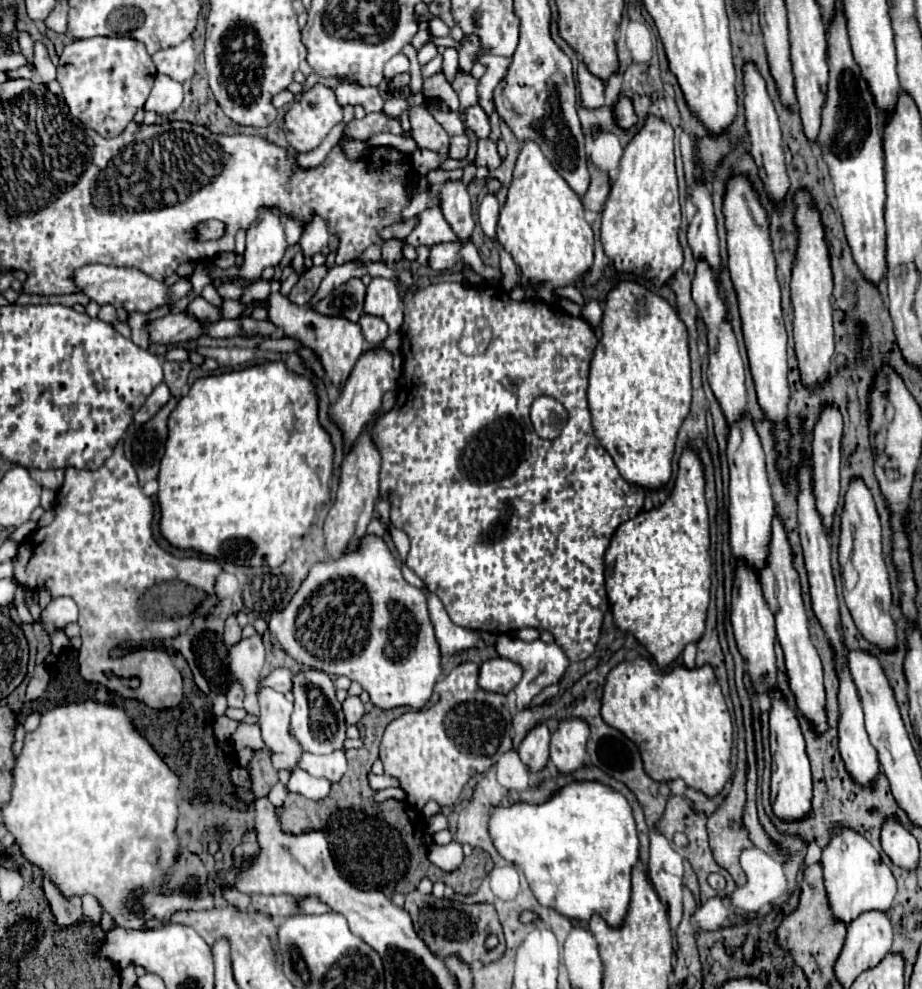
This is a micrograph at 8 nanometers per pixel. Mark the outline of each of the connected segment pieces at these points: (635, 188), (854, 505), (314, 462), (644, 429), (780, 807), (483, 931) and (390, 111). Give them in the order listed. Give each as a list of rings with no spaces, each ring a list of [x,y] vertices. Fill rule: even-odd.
[[[648,116],[622,152],[618,176],[602,212],[602,246],[616,270],[644,274],[656,286],[666,284],[684,262],[678,244],[680,202],[672,142],[672,126],[656,116]]]
[[[852,480],[846,492],[846,504],[842,512],[840,526],[840,566],[852,564],[858,572],[858,584],[854,590],[844,592],[846,606],[856,622],[860,634],[882,652],[892,652],[898,644],[896,638],[896,620],[890,614],[892,608],[892,588],[888,570],[882,556],[882,538],[880,538],[880,518],[872,500],[870,490],[862,480]]]
[[[282,360],[278,362],[266,362],[260,366],[250,366],[244,370],[236,370],[218,374],[218,376],[204,376],[198,378],[190,392],[178,402],[178,406],[172,410],[168,418],[168,442],[166,452],[160,462],[160,490],[158,490],[158,502],[160,502],[160,530],[162,536],[182,548],[182,550],[198,550],[202,554],[208,554],[212,558],[222,558],[232,564],[240,566],[280,566],[286,560],[286,554],[292,548],[292,540],[302,538],[308,534],[314,516],[318,508],[330,502],[330,480],[334,474],[334,446],[330,440],[330,434],[322,428],[318,420],[318,394],[314,382],[304,376],[296,374],[286,368]]]
[[[624,280],[608,292],[600,328],[602,338],[598,340],[598,346],[594,350],[588,378],[588,406],[596,438],[614,458],[626,482],[652,490],[660,488],[672,476],[676,434],[690,410],[692,398],[686,326],[680,320],[678,312],[662,296],[654,294],[652,290],[634,280]]]
[[[774,690],[768,694],[772,698],[772,712],[770,712],[770,750],[772,750],[772,792],[770,792],[770,804],[774,814],[784,822],[798,822],[810,818],[812,812],[812,776],[810,776],[810,764],[804,750],[804,738],[796,720],[796,714],[786,704],[782,692]]]
[[[418,890],[406,894],[406,912],[412,918],[416,934],[426,942],[430,952],[438,958],[458,956],[462,962],[480,960],[482,964],[494,962],[504,952],[504,936],[498,914],[492,904],[462,904],[456,900],[440,900],[434,896],[422,896]],[[494,934],[498,938],[496,948],[486,948],[486,938]]]
[[[392,97],[384,104],[383,113],[390,117],[398,117],[408,109],[408,102],[405,99]]]

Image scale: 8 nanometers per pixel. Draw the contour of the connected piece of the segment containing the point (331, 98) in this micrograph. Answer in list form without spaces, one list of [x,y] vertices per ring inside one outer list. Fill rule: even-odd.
[[[316,84],[312,90],[304,92],[290,108],[290,112],[286,114],[286,124],[284,124],[284,132],[286,132],[286,138],[290,142],[290,146],[298,152],[310,152],[310,150],[316,150],[324,138],[328,136],[328,132],[342,120],[342,108],[338,106],[336,102],[336,96],[334,96],[334,90],[322,86],[322,84]]]

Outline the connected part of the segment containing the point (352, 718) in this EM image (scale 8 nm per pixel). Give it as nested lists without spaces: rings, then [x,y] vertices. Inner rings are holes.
[[[348,696],[342,704],[344,708],[344,714],[346,714],[346,724],[356,724],[362,716],[364,716],[364,704],[358,696]]]

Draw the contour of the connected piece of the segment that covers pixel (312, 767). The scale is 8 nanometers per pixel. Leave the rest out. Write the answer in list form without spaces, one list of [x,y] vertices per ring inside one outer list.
[[[342,750],[340,752],[332,752],[332,754],[324,754],[324,756],[316,756],[316,754],[304,752],[302,760],[300,760],[300,768],[302,770],[308,770],[316,778],[324,776],[330,782],[336,782],[336,776],[342,774],[340,770],[344,770],[344,764],[346,764],[346,756],[344,756]]]

